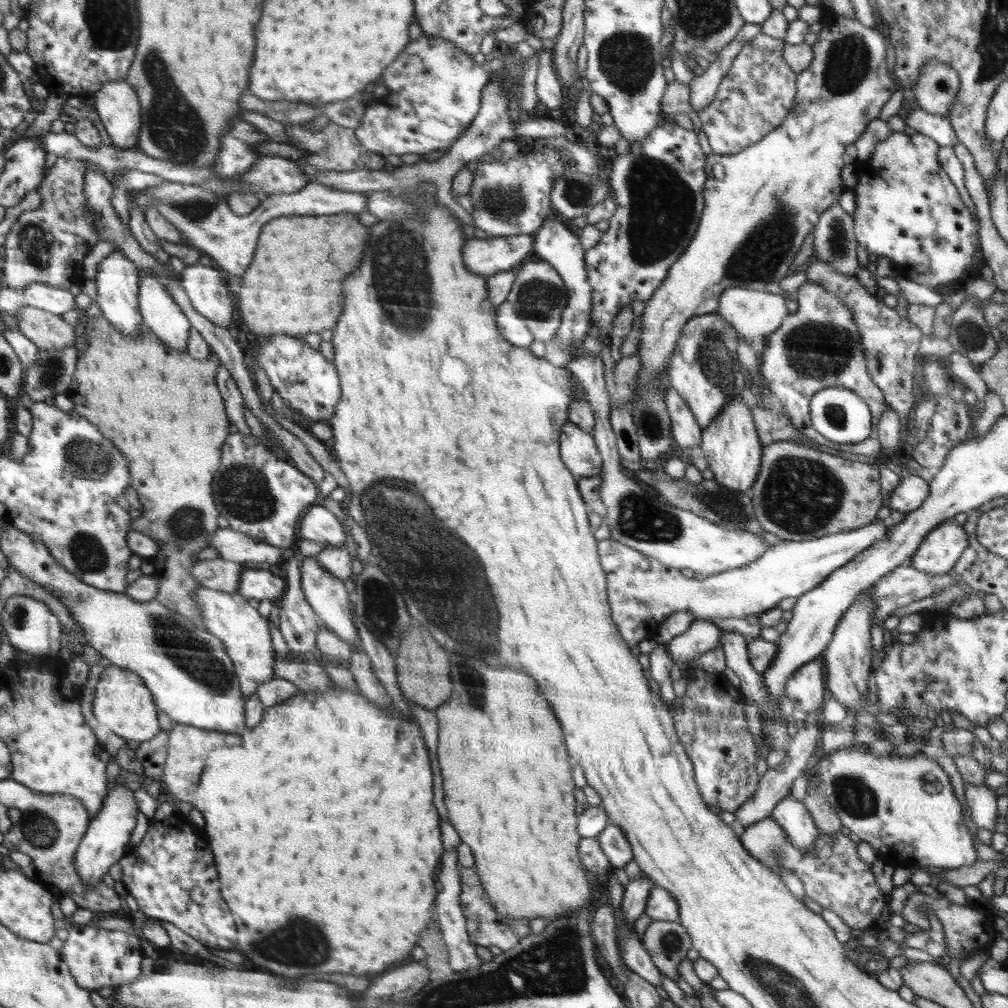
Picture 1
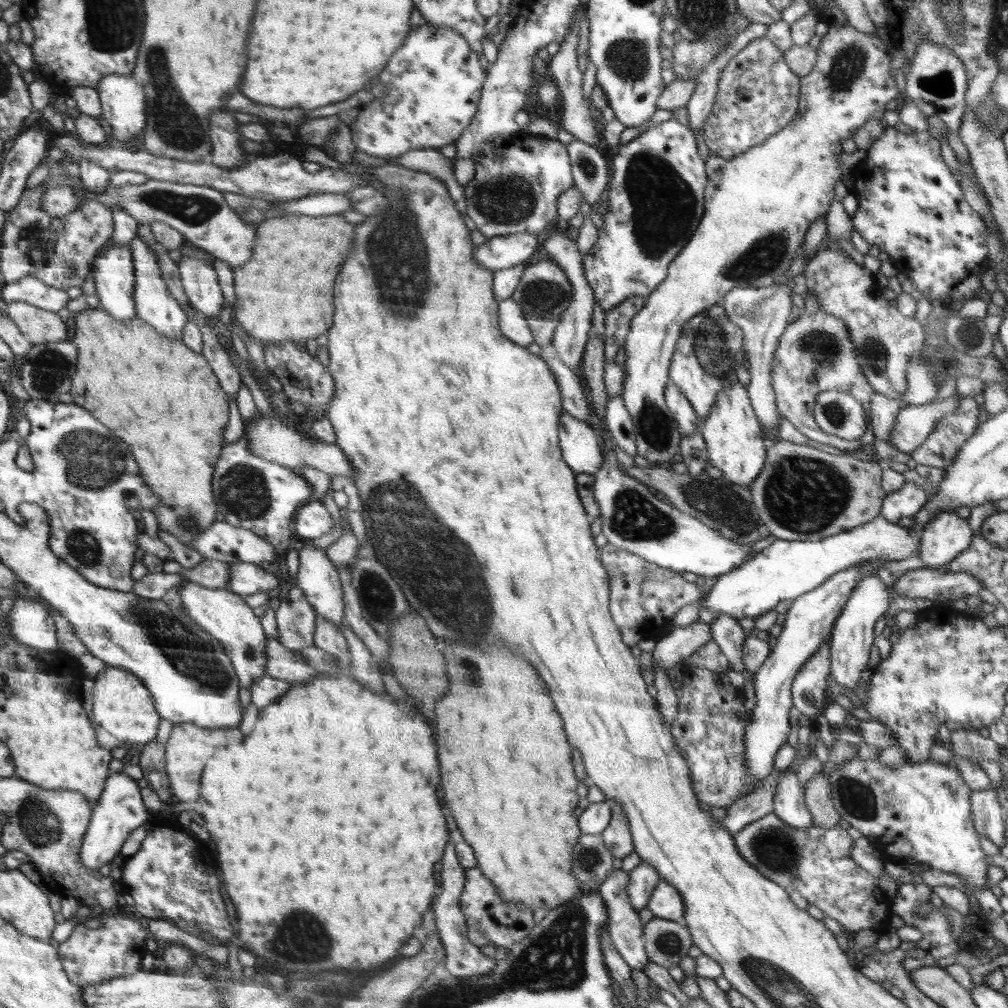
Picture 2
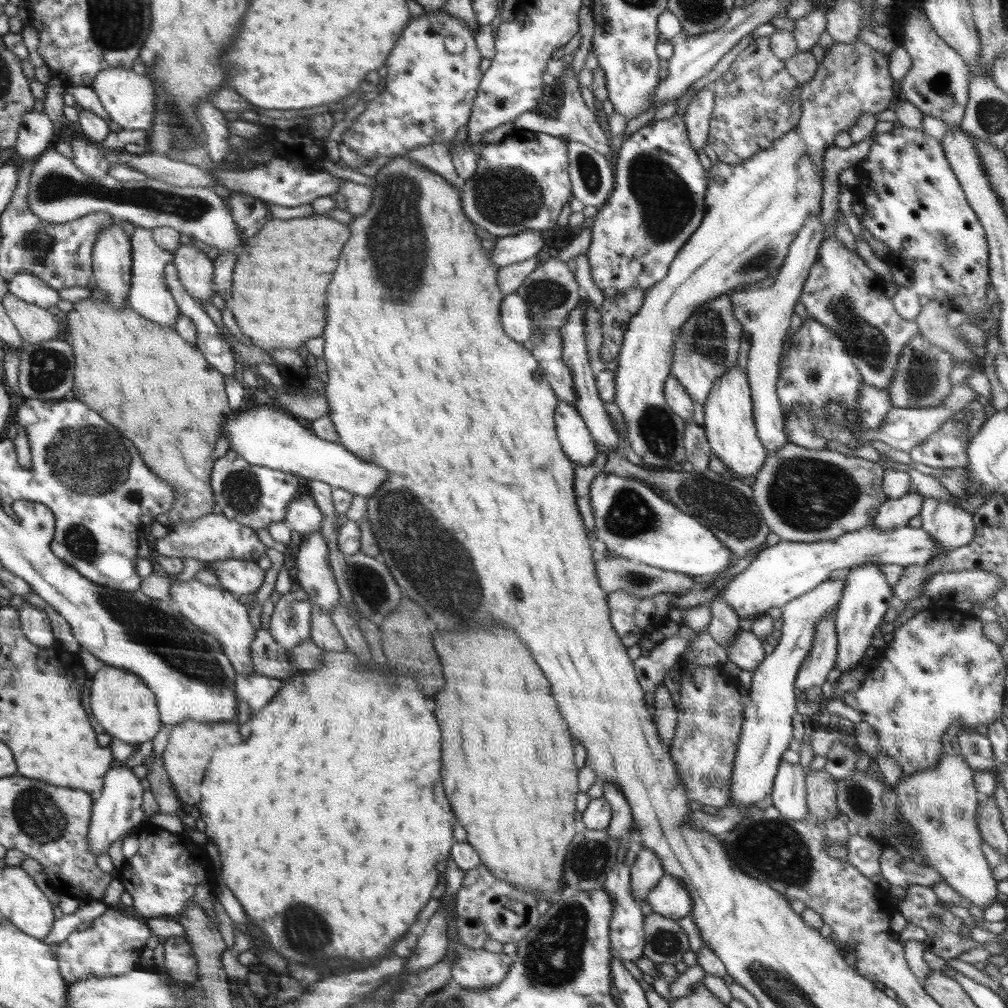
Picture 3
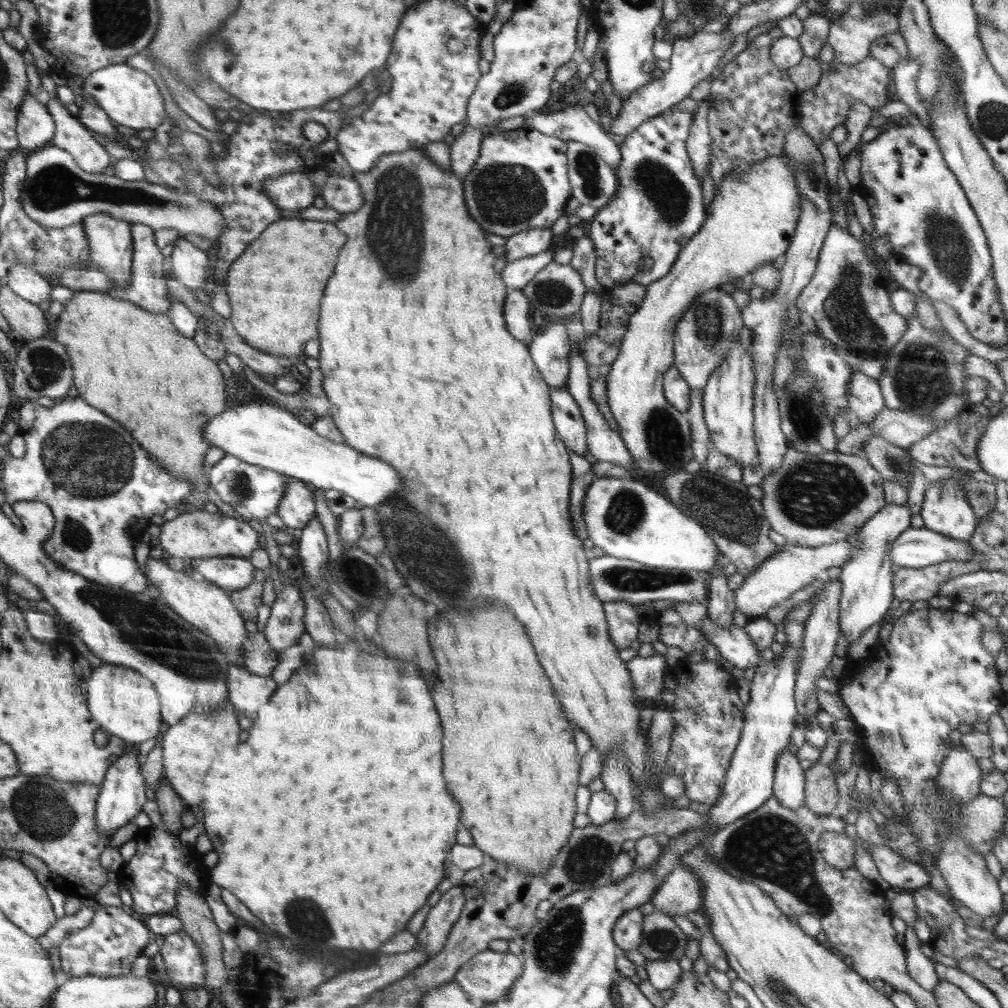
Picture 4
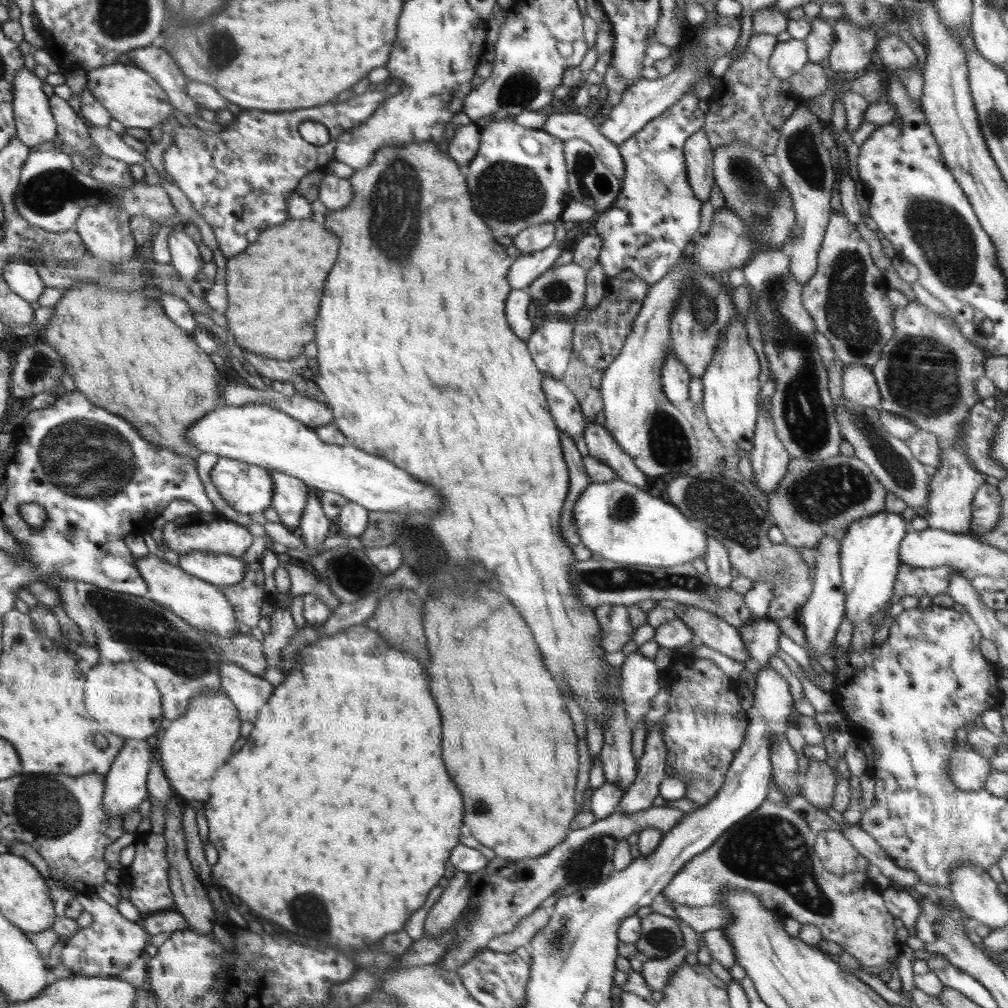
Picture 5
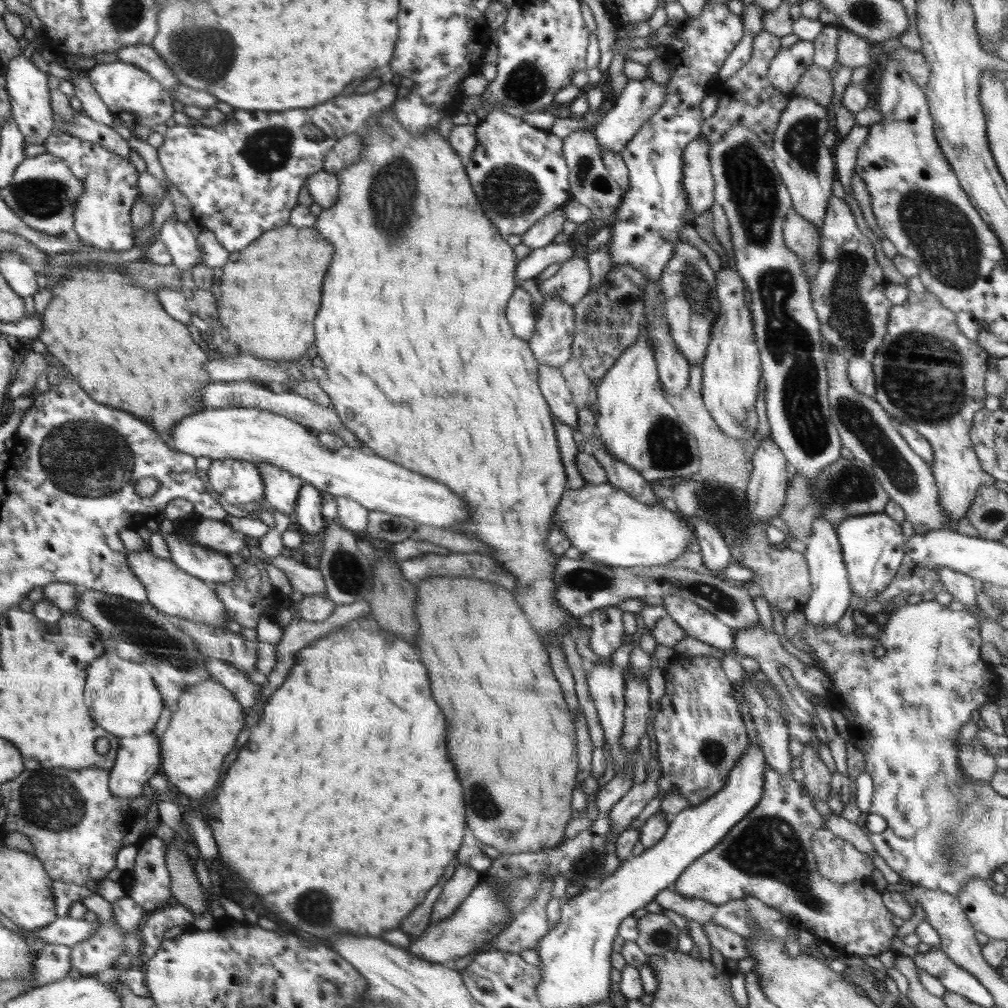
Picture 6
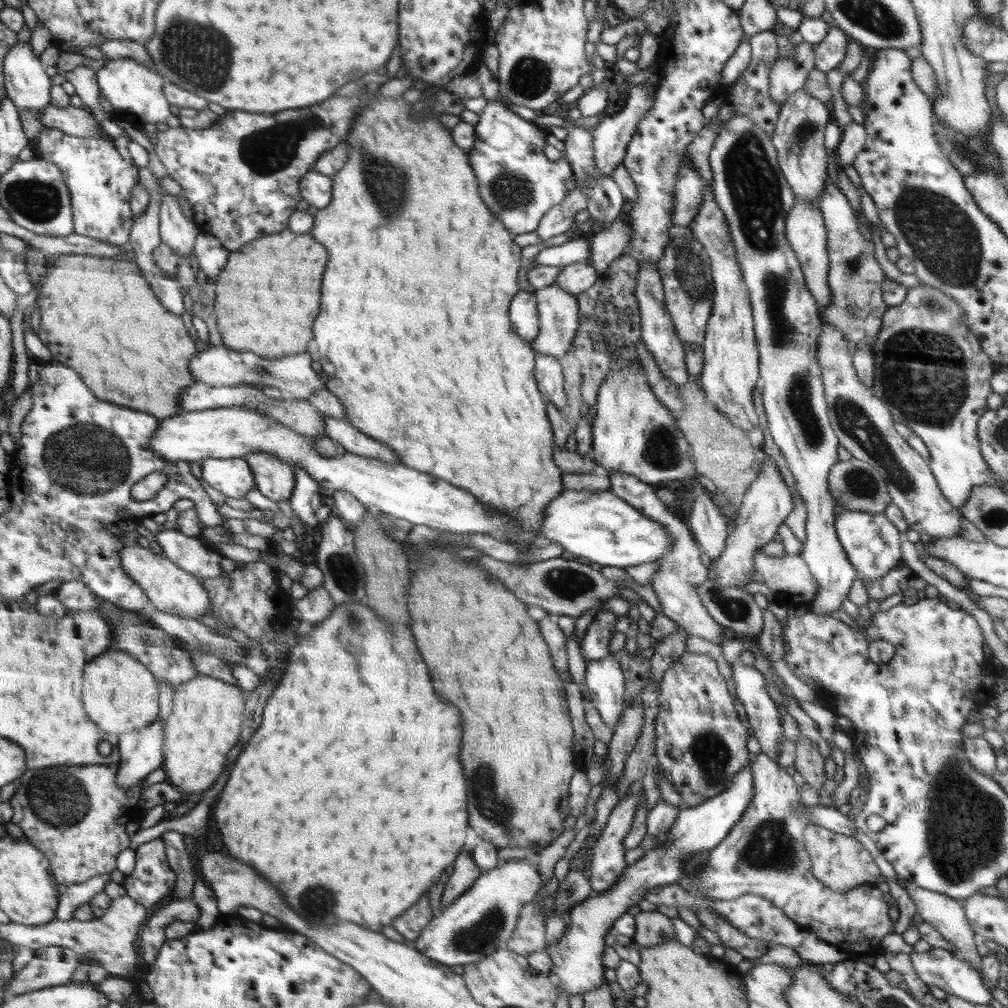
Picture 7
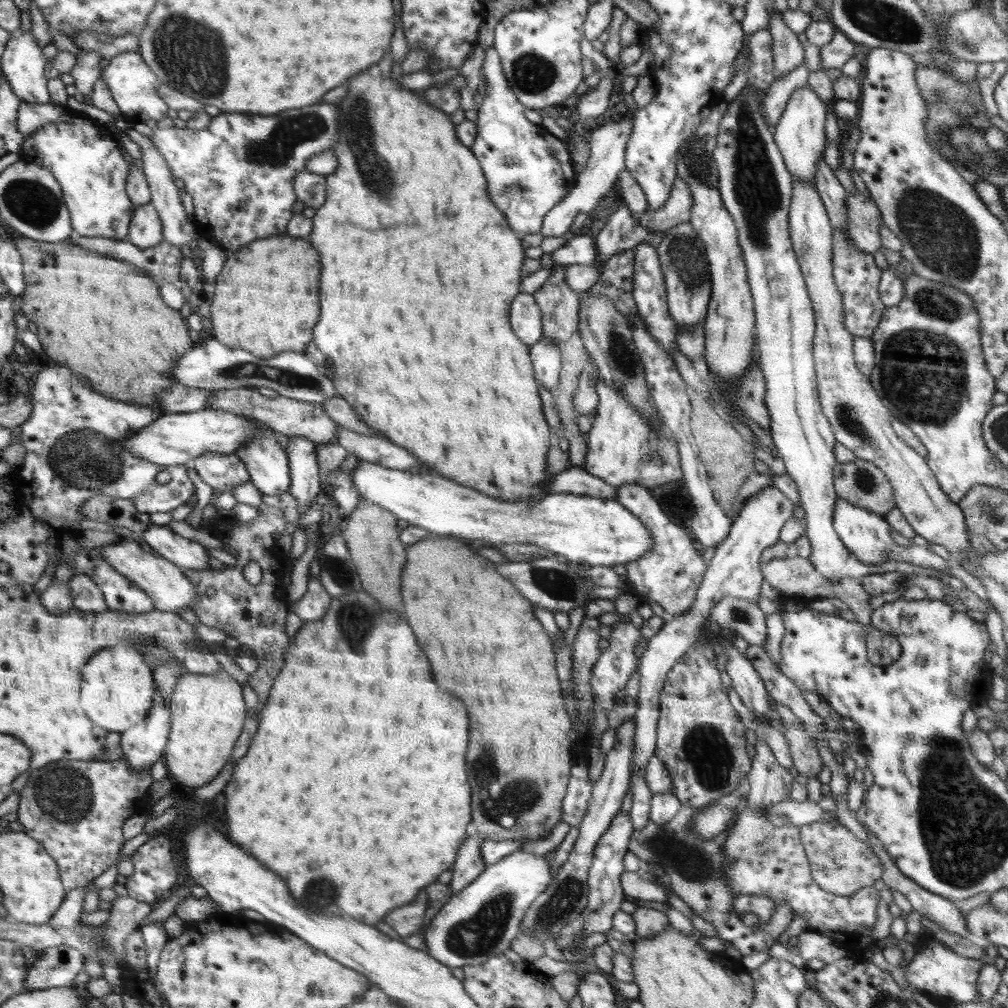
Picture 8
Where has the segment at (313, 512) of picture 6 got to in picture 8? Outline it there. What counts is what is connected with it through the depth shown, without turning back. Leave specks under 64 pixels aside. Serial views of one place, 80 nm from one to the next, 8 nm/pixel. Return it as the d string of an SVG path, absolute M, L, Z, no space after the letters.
M290 436L286 452L289 455L292 477L289 492L294 497L299 512L304 513L310 504L315 502L316 495L322 491L316 443L304 436Z

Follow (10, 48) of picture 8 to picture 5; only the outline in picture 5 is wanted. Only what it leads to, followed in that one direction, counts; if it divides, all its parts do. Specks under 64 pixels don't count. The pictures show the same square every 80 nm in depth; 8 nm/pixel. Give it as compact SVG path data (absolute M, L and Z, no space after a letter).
M26 68L14 77L13 111L16 135L25 146L32 148L57 136L57 124L42 92L42 82Z

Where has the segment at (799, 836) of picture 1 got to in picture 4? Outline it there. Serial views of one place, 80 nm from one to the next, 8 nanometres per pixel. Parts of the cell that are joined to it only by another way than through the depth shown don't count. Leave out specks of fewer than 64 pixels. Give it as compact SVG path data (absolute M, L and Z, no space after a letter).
M788 747L778 756L773 782L773 795L778 802L790 810L805 804L805 774L798 757L790 753Z

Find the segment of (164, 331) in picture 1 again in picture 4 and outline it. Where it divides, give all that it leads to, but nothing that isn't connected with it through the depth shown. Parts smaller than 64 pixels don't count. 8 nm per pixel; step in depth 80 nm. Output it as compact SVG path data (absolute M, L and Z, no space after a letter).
M138 222L132 223L131 235L134 248L131 275L132 283L126 288L116 288L116 286L113 286L107 290L106 293L112 298L138 304L150 312L168 315L171 302L173 302L174 299L172 299L171 292L168 290L165 281L163 266L165 265L166 258L162 256L162 252L160 252L160 249L156 246L155 232L149 225Z

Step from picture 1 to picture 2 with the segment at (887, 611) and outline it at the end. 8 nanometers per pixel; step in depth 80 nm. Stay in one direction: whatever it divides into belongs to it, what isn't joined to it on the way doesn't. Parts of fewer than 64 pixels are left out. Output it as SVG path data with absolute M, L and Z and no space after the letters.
M916 568L908 570L894 582L892 590L898 596L907 599L936 598L936 596L964 596L977 595L984 589L982 580L964 572L951 572L947 569Z

